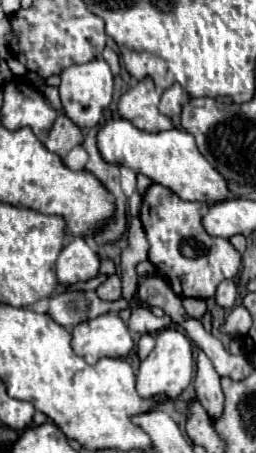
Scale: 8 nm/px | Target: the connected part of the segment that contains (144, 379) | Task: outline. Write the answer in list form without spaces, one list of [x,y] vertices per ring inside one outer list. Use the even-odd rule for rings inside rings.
[[[163,329],[157,333],[157,343],[153,351],[147,355],[147,359],[141,361],[139,371],[137,371],[137,391],[141,397],[151,397],[151,395],[169,395],[171,399],[177,399],[185,387],[193,379],[193,347],[189,337],[175,329]]]

